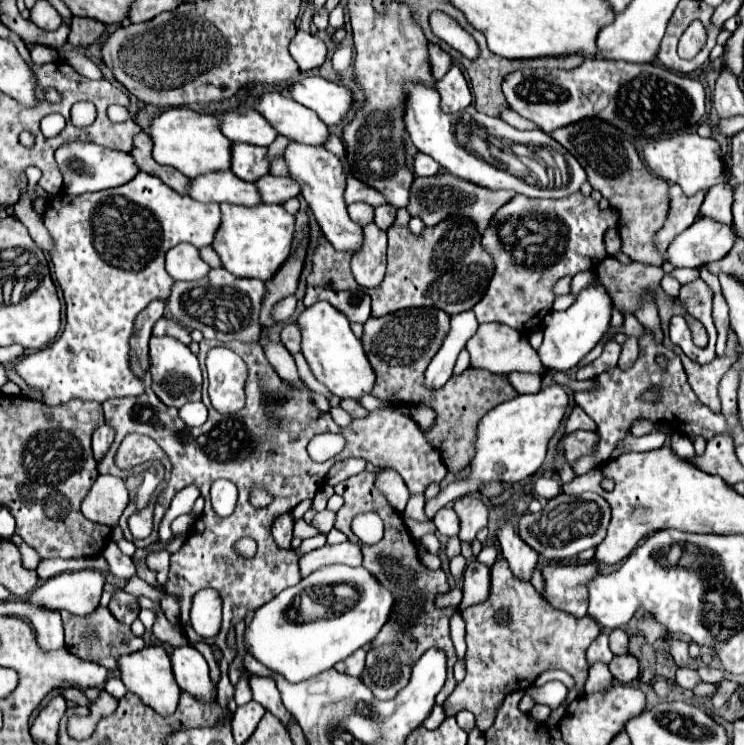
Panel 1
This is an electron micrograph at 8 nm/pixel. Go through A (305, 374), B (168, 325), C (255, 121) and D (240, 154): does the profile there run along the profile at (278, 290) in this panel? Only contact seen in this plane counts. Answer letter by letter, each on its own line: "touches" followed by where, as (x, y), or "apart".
A: apart
B: apart
C: apart
D: apart

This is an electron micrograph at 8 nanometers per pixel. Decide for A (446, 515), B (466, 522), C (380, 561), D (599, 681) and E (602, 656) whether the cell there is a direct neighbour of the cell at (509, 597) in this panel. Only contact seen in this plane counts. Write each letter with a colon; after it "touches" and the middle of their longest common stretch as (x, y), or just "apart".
A: apart
B: apart
C: touches (450, 693)
D: touches (585, 681)
E: touches (587, 648)

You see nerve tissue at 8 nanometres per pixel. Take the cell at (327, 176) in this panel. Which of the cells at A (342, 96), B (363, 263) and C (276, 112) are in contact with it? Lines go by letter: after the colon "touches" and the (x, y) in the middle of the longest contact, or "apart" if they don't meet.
A: apart
B: touches (363, 241)
C: touches (307, 143)

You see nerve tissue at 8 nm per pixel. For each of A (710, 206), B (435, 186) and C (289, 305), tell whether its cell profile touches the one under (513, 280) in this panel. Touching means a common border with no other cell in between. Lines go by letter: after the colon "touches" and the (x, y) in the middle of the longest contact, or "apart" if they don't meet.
A: apart
B: touches (496, 211)
C: apart

